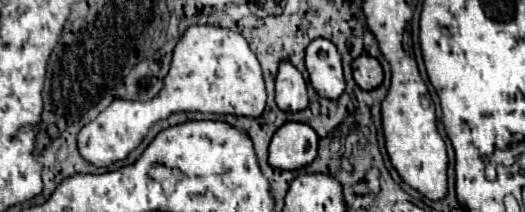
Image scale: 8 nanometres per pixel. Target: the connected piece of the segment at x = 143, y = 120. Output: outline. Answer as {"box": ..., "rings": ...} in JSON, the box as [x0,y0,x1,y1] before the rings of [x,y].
{"box":[80,25,266,167],"rings":[[[192,25],[178,45],[174,47],[172,55],[172,65],[168,75],[164,77],[164,87],[162,91],[150,99],[150,101],[126,101],[126,99],[116,99],[112,101],[92,123],[90,123],[90,141],[86,141],[86,147],[80,147],[80,155],[96,165],[96,167],[110,167],[116,161],[124,161],[138,145],[140,141],[148,135],[148,129],[162,121],[168,119],[172,113],[186,111],[186,113],[216,113],[216,115],[236,115],[236,117],[260,117],[266,107],[266,89],[264,89],[264,79],[262,79],[262,69],[258,65],[256,55],[248,47],[246,39],[230,29],[222,29],[216,25]]]}

